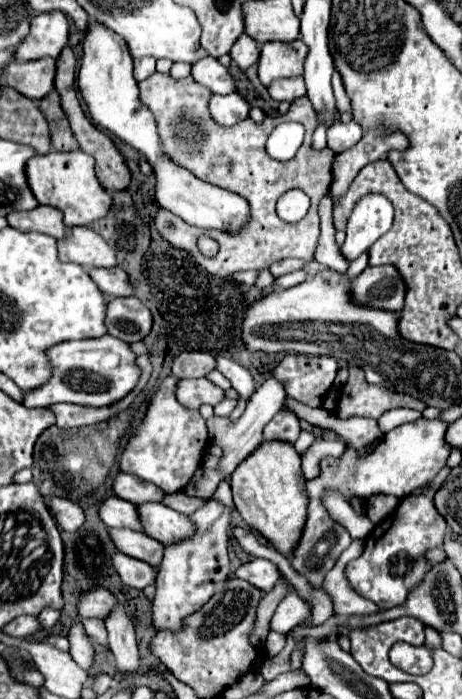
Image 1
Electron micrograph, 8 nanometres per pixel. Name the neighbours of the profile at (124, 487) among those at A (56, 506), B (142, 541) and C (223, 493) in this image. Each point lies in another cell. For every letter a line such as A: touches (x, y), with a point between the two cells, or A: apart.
A: apart
B: apart
C: apart

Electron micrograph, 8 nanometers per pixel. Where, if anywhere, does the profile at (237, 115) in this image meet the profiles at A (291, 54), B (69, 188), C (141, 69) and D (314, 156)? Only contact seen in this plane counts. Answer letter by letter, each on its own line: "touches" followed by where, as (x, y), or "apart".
A: apart
B: apart
C: apart
D: touches (216, 121)

